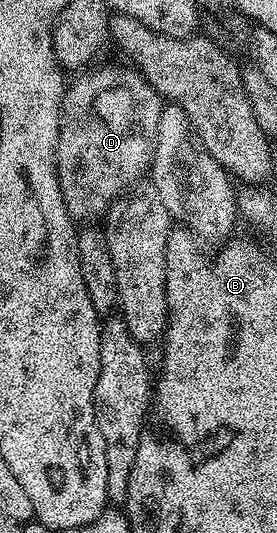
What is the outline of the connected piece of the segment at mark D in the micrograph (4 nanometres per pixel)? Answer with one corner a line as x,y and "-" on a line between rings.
124,64
125,66
97,66
94,65
92,68
86,69
84,72
78,73
76,75
77,78
73,83
68,83
67,89
64,91
62,100
61,100
61,127
59,128
59,136
57,137
57,179
59,180
59,188
63,192
63,196
65,197
65,207
67,208
67,212
69,213
70,218
74,220
80,220
80,218
89,218
85,220
93,220
96,214
104,215
106,211
108,211
109,207
113,205
114,202
118,201
132,187
134,184
132,182
137,182
141,178
141,173
148,171
150,169
151,163
153,161
153,146
157,142
157,133
159,132
159,116
161,115
161,107
163,105
163,99
160,94
157,93
157,89
149,83
146,78
141,75
140,70
134,68
132,65

